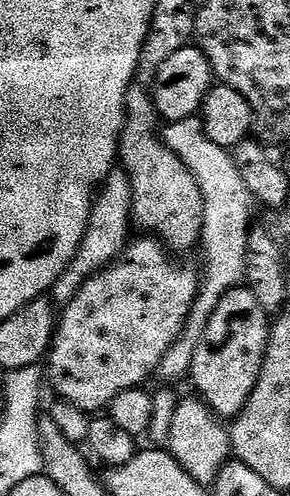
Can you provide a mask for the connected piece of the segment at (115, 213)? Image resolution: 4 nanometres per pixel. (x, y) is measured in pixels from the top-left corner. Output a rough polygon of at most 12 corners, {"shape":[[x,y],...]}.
{"shape":[[129,177],[100,186],[75,259],[51,290],[58,306],[109,268],[131,240]]}

